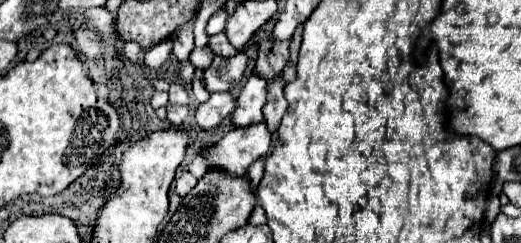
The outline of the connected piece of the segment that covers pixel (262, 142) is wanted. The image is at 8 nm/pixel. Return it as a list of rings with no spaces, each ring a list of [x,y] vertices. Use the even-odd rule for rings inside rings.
[[[266,122],[234,128],[224,134],[224,138],[210,152],[206,152],[206,156],[196,156],[188,170],[196,178],[202,178],[202,174],[206,174],[210,168],[222,168],[226,174],[242,176],[256,158],[268,154],[268,148],[270,132]]]

